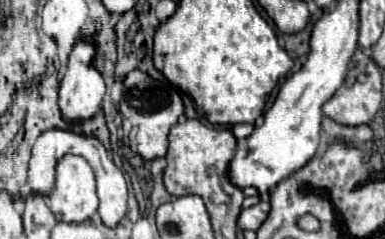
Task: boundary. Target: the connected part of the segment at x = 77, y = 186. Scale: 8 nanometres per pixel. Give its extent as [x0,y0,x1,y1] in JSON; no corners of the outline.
[49,154,97,222]

